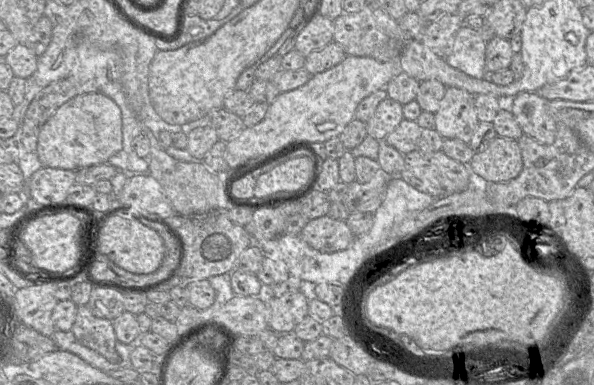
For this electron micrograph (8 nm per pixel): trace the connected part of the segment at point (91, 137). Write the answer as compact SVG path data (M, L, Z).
M101 92L81 94L61 105L42 126L37 142L37 155L44 167L77 170L108 163L109 158L123 148L122 114L119 106Z

